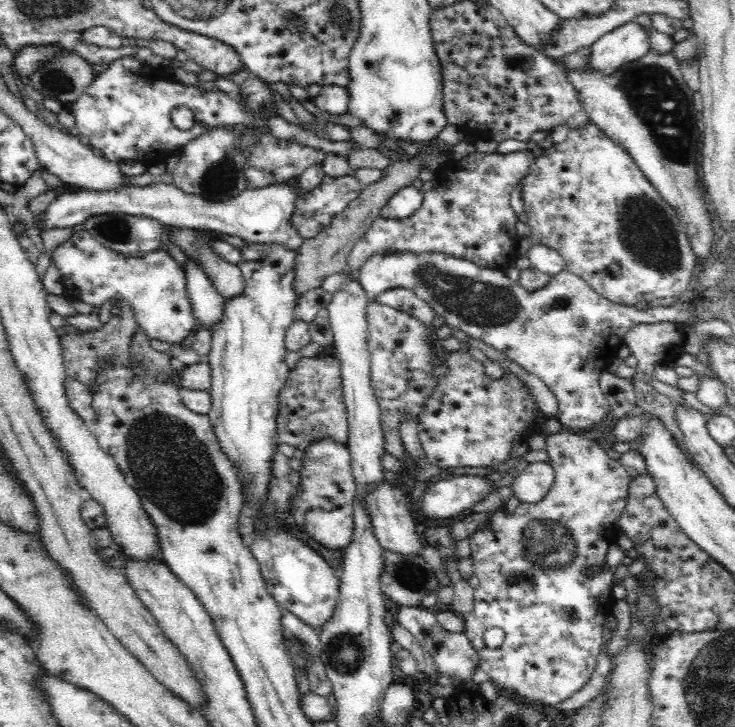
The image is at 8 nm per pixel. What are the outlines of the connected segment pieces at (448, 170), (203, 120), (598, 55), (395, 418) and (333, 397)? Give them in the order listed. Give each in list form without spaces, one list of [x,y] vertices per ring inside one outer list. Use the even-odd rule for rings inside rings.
[[[530,150],[510,152],[510,154],[482,154],[472,152],[461,160],[449,158],[445,164],[434,173],[434,178],[423,182],[421,191],[423,201],[420,208],[412,216],[404,220],[386,220],[378,215],[369,230],[353,245],[348,256],[347,268],[358,274],[360,267],[374,254],[398,254],[398,252],[411,252],[412,254],[428,254],[428,252],[441,252],[462,260],[470,260],[482,268],[494,270],[506,266],[519,257],[518,245],[520,238],[517,235],[516,223],[519,221],[514,209],[510,207],[510,194],[516,188],[519,180],[528,174],[534,162],[534,154]]]
[[[117,58],[106,70],[98,73],[90,83],[90,87],[81,94],[74,103],[67,105],[67,109],[76,120],[76,129],[81,139],[88,146],[97,148],[104,155],[104,159],[112,163],[124,163],[128,160],[145,165],[146,168],[156,169],[162,160],[173,152],[181,150],[183,146],[222,126],[253,126],[258,127],[258,121],[246,115],[240,108],[235,95],[222,91],[206,92],[196,85],[184,85],[177,82],[166,67],[150,67],[148,63],[134,58]],[[177,107],[191,109],[195,115],[195,124],[190,130],[182,131],[171,121],[171,111]]]
[[[633,20],[626,22],[604,33],[589,46],[591,53],[585,68],[610,76],[624,64],[648,54],[649,45],[648,31]]]
[[[369,301],[367,304],[367,319],[371,385],[380,409],[380,424],[384,435],[383,448],[399,461],[406,461],[409,452],[400,438],[398,424],[404,414],[413,416],[418,423],[418,416],[424,412],[424,404],[439,380],[432,376],[432,371],[438,362],[438,356],[430,344],[432,329],[407,312],[400,312],[399,309],[390,308],[378,301]]]
[[[333,356],[302,357],[295,364],[289,372],[289,379],[280,389],[278,442],[303,451],[316,439],[330,439],[347,444],[349,430],[341,374],[340,361]]]

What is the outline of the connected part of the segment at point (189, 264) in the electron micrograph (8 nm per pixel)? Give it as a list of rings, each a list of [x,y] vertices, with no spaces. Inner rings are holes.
[[[186,259],[183,271],[191,313],[203,328],[212,331],[222,318],[225,298],[212,285],[212,281],[202,271],[202,267],[192,259]]]

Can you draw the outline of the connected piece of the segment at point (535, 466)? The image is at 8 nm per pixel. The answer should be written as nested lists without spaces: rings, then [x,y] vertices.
[[[547,462],[528,463],[513,480],[512,494],[518,498],[520,503],[536,504],[552,488],[554,475]]]

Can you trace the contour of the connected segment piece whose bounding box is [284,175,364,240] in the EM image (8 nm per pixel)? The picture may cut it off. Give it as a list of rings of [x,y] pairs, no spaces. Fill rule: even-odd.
[[[351,175],[340,176],[340,178],[331,178],[324,176],[322,182],[312,190],[302,191],[299,187],[299,177],[286,179],[285,184],[291,184],[297,188],[297,197],[295,200],[295,211],[290,215],[290,225],[300,233],[300,237],[312,239],[324,232],[332,219],[340,214],[364,189],[364,186]]]

